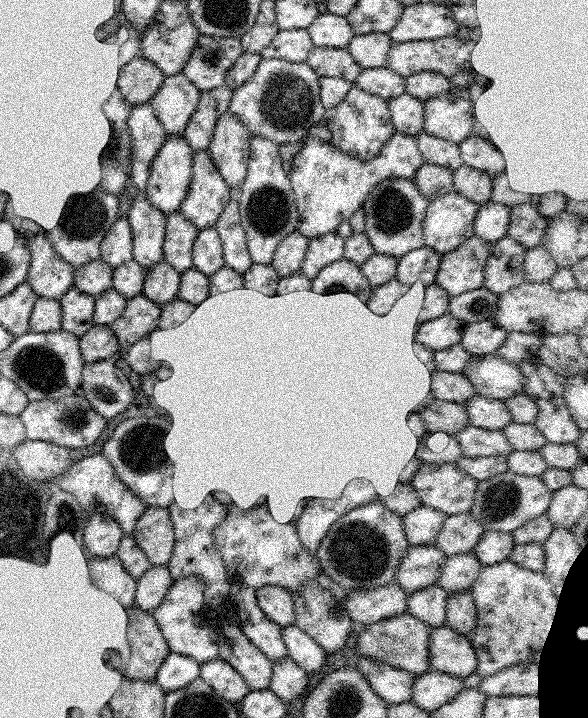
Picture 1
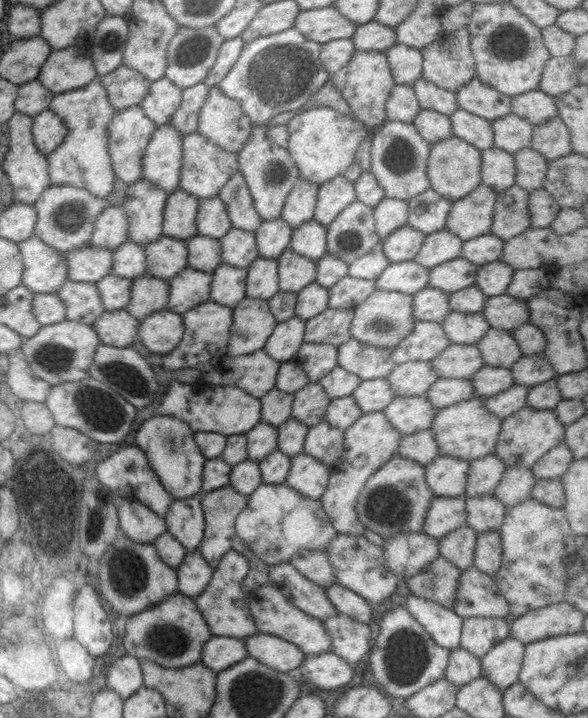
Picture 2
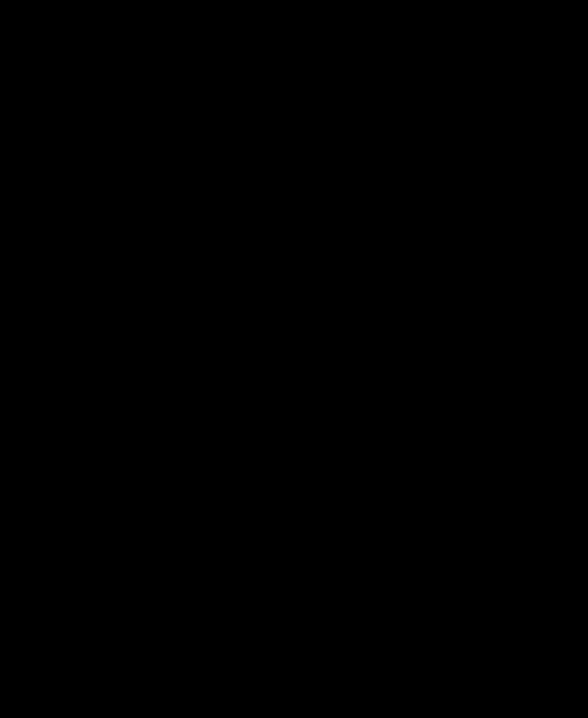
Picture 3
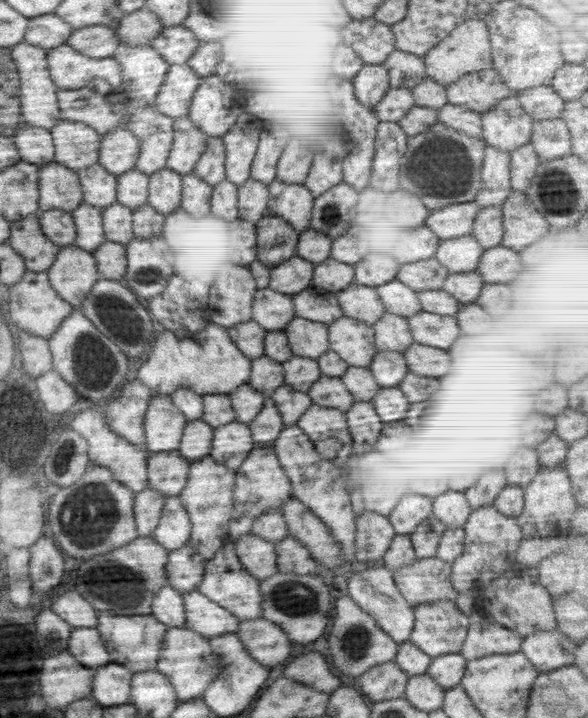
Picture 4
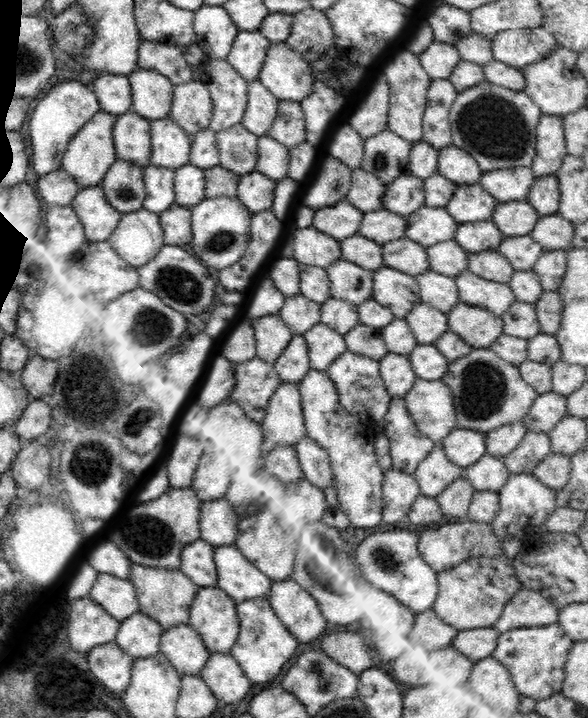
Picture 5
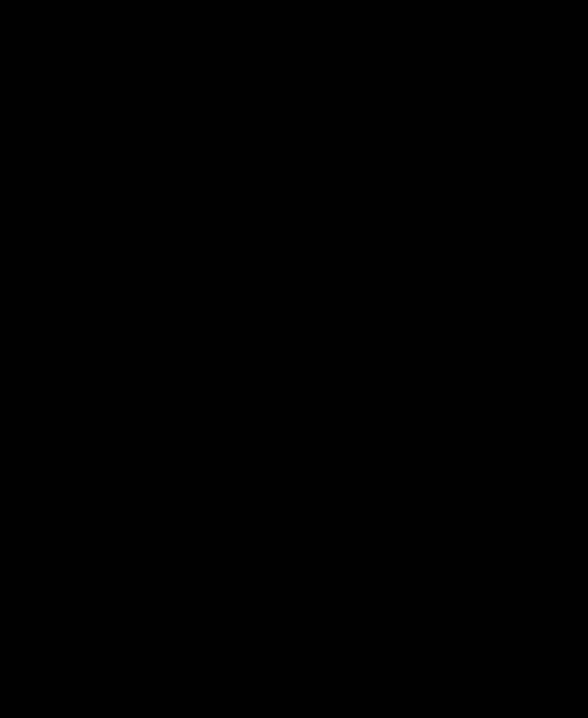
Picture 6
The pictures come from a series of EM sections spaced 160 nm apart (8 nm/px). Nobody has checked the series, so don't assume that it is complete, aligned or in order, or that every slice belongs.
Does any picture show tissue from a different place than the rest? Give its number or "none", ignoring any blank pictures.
none

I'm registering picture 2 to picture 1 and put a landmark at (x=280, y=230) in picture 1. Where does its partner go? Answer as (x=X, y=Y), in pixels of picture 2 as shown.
(x=289, y=190)

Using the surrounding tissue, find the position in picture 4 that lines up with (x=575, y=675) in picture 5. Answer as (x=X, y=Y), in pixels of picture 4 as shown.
(x=536, y=701)

